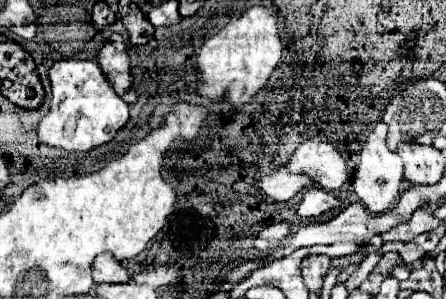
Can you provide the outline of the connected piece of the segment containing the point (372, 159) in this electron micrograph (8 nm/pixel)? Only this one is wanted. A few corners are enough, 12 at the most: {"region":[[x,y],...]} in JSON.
{"region":[[388,125],[368,135],[352,187],[370,213],[398,199],[404,165],[386,145]]}

